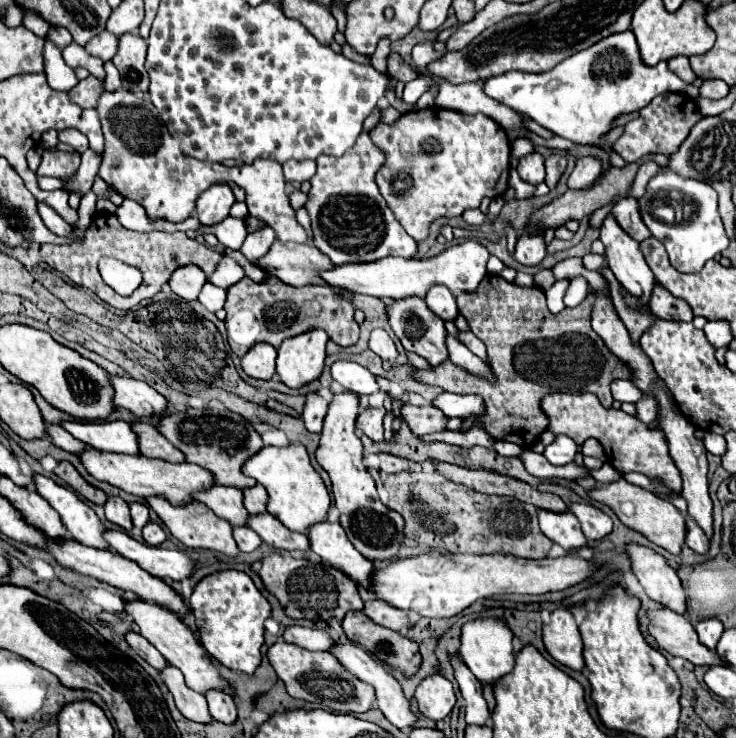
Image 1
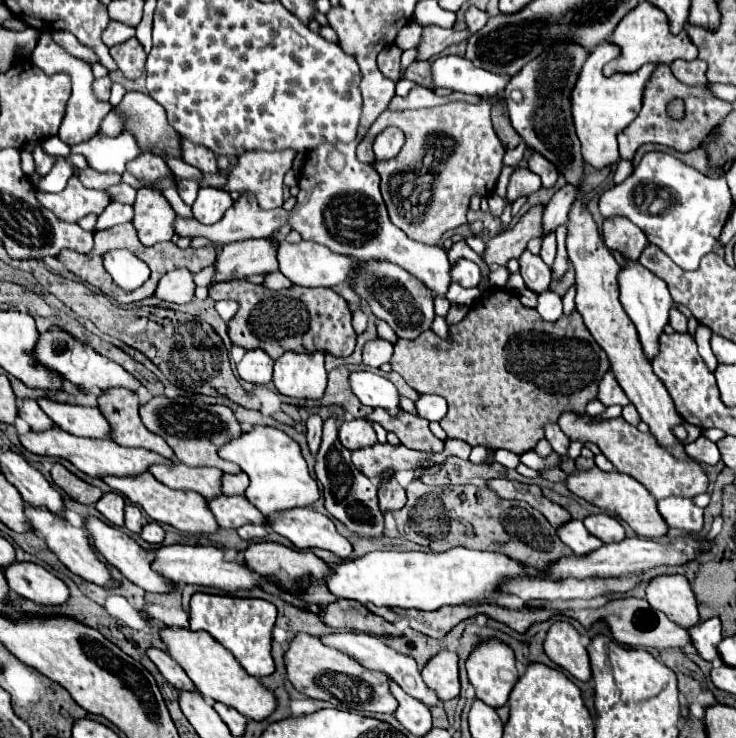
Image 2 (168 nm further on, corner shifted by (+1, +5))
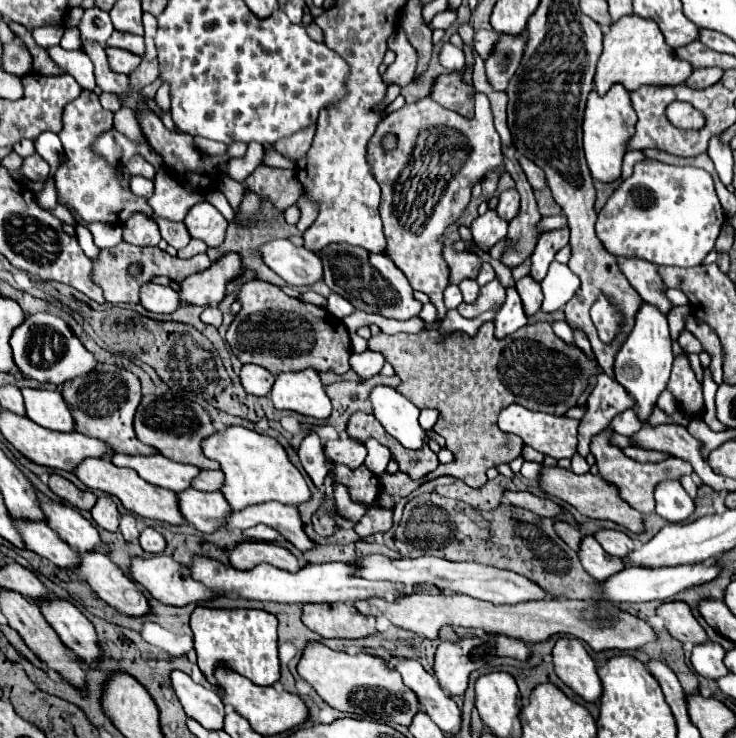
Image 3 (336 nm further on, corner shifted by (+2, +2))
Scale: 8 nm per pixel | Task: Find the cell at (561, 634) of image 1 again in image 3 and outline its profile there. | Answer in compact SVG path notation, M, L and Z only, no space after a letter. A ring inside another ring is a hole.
M560 637L552 649L552 663L556 675L582 699L596 701L602 695L596 663L578 639Z

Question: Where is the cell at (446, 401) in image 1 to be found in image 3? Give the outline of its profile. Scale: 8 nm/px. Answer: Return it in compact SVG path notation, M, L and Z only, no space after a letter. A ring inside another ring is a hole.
M422 409L420 411L420 425L424 429L432 429L436 421L438 421L438 411L436 409Z

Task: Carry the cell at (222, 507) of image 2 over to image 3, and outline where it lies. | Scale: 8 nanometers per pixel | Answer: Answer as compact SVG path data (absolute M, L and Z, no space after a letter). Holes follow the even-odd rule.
M186 489L178 493L178 503L184 519L202 533L214 533L226 525L230 505L222 493L204 493L198 489Z

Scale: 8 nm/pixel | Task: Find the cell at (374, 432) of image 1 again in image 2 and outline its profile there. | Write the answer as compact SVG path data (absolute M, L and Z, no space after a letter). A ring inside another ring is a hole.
M357 418L357 420L349 420L343 422L339 426L339 442L347 448L347 450L359 450L365 446L373 446L377 444L377 436L373 432L371 422L367 422L365 418Z

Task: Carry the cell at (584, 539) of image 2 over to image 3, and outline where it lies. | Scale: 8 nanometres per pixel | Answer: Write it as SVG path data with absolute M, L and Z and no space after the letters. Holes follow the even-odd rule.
M584 535L582 537L582 545L578 549L578 557L582 561L582 567L596 581L604 581L610 575L614 575L616 571L624 569L624 563L618 557L610 557L592 535Z

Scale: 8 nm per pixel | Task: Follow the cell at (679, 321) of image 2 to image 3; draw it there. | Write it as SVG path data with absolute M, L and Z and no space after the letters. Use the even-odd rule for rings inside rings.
M684 329L684 331L680 333L678 343L680 343L680 347L682 347L686 353L700 353L700 351L702 351L700 341L698 341L698 339L688 331L688 329Z

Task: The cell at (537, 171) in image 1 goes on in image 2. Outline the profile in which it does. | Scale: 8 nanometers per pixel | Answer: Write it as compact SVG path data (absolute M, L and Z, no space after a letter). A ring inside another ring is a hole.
M517 168L513 174L511 174L511 180L509 180L509 186L507 186L507 202L515 202L517 198L521 196L529 196L533 192L537 192L541 188L541 182L539 182L539 176L537 174L531 174L531 170L527 168Z

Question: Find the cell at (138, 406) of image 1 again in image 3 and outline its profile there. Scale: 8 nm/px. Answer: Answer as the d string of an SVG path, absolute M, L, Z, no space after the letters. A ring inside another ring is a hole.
M36 313L28 315L26 321L12 333L10 347L14 353L16 367L30 379L36 379L40 383L66 383L74 377L82 377L86 373L92 373L98 365L96 357L80 343L80 339L74 335L74 331L60 319L50 313Z

